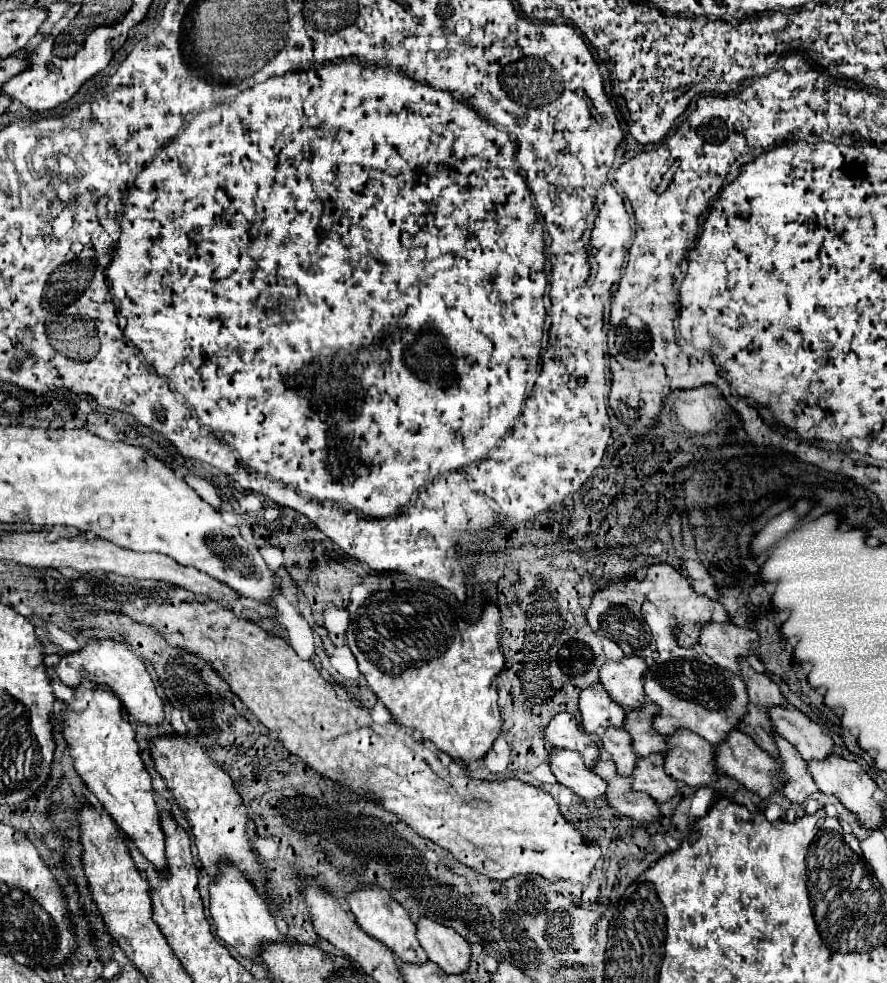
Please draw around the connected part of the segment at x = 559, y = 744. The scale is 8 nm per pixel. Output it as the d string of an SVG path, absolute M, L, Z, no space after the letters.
M560 712L552 718L552 722L546 728L546 740L552 742L556 748L578 750L586 766L590 768L594 768L598 762L598 754L600 754L598 742L582 730L580 722L570 712Z

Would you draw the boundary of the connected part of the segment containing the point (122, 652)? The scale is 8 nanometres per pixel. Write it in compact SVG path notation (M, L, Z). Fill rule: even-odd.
M100 640L100 644L90 642L84 650L60 658L60 664L56 666L56 674L70 688L78 688L84 680L96 686L108 686L110 692L114 692L122 700L128 714L144 726L160 726L164 722L164 710L162 710L164 704L156 694L154 682L144 662L128 648L128 644L120 644L116 640Z

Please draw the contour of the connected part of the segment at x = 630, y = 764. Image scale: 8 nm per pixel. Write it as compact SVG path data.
M606 730L602 734L602 746L612 754L618 772L624 776L630 776L636 768L634 764L638 762L638 754L634 752L630 738L632 736L626 734L626 730Z

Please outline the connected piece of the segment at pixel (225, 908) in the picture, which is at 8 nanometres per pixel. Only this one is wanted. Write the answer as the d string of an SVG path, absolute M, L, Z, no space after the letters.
M222 866L222 872L218 874L216 882L210 886L210 912L220 940L236 948L240 956L252 962L262 962L260 954L264 944L286 942L284 934L280 934L280 930L276 928L276 920L266 900L254 890L254 886L250 886L250 882L246 882L246 878L242 878L242 874L238 874L238 870L230 866Z

